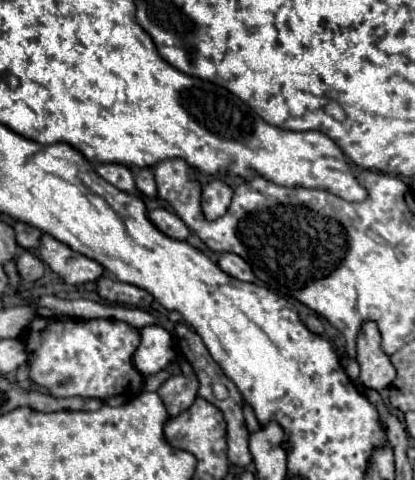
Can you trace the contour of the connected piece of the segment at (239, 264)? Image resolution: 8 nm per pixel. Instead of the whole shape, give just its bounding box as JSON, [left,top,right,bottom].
[217,253,255,281]

